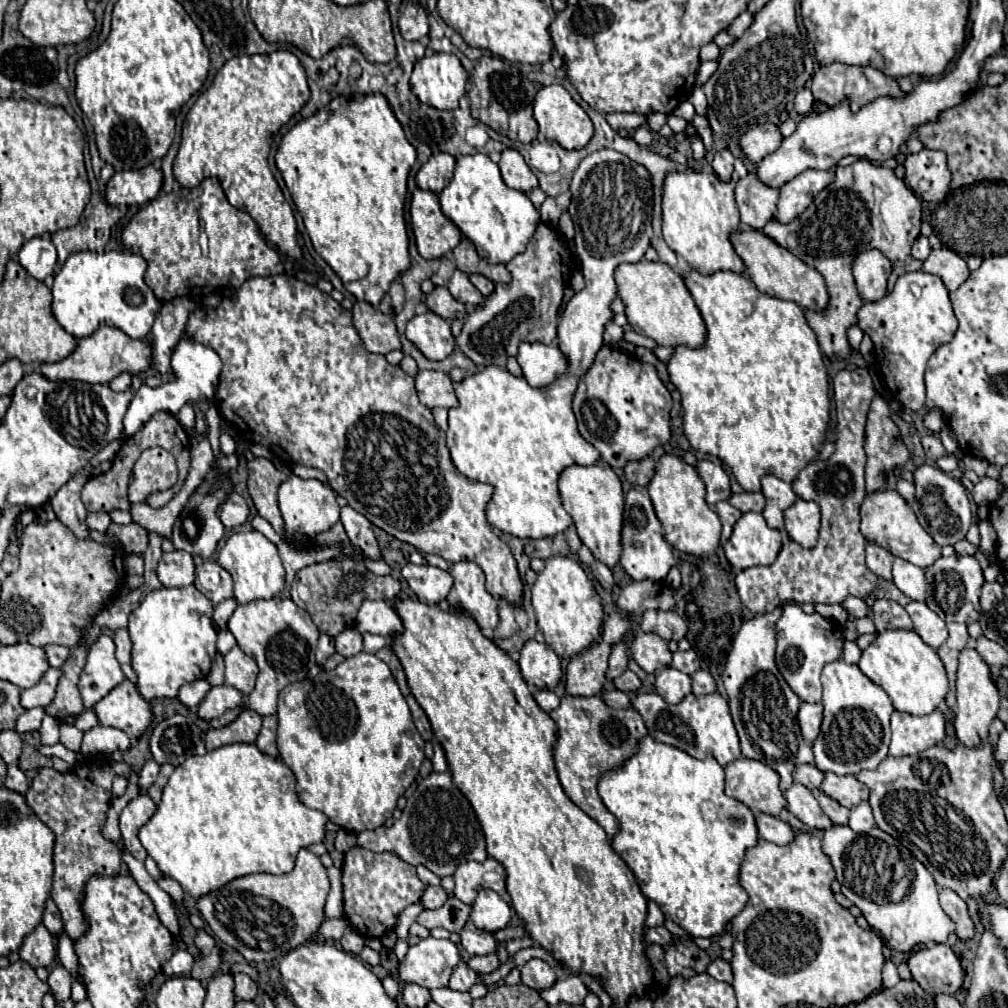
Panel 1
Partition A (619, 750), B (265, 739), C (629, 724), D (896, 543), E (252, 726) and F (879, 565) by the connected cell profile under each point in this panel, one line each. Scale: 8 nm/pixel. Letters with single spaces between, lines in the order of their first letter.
A C
B
D
E
F

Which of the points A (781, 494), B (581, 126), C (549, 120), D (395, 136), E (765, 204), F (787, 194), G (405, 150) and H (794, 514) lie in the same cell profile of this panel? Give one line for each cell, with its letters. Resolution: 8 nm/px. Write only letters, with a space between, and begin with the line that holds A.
A
B C
D G
E
F
H

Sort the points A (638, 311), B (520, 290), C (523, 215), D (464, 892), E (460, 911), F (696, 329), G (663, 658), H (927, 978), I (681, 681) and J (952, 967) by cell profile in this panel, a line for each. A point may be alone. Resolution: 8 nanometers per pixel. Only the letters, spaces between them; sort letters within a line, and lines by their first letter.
A F
B
C
D
E
G
H J
I

